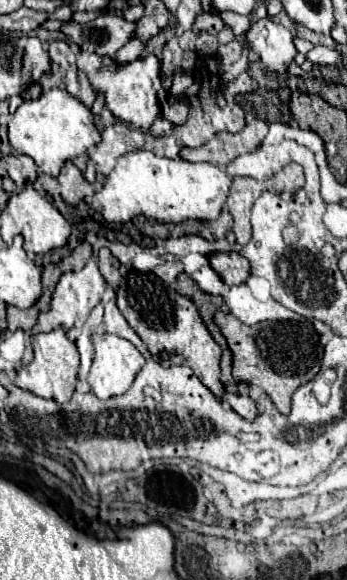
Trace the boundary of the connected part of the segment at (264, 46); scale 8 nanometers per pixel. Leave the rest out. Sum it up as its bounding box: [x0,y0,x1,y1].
[247,18,297,72]

